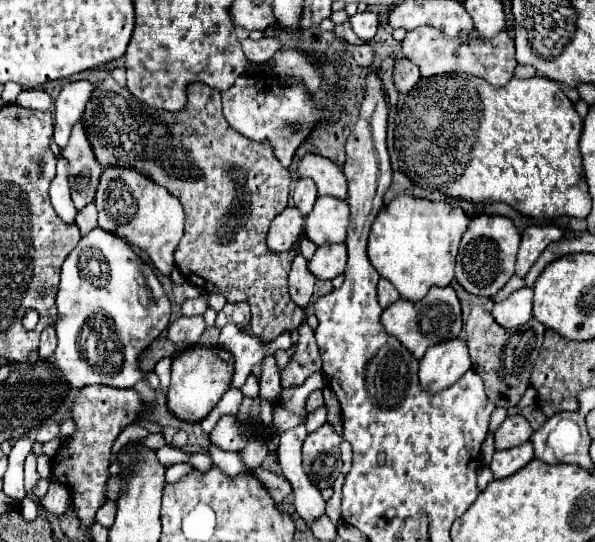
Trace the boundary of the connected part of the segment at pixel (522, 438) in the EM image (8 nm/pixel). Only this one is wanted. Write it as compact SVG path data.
M520 414L508 416L494 434L496 450L506 450L506 448L520 446L520 444L530 440L532 432L534 430L532 430L532 426L528 424L528 420L524 416L520 416Z

